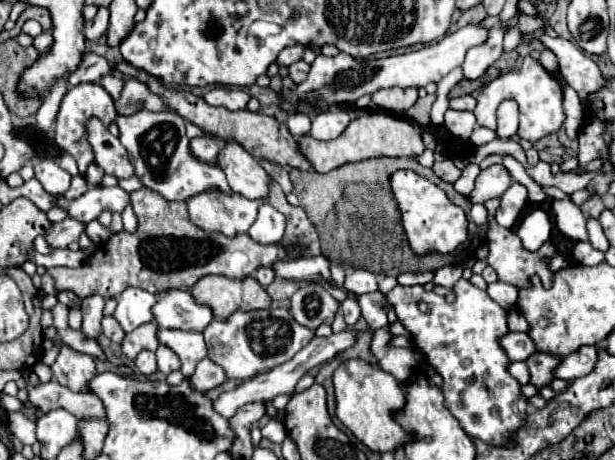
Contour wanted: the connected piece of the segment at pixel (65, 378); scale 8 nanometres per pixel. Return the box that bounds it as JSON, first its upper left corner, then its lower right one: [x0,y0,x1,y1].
[52,347,96,393]

